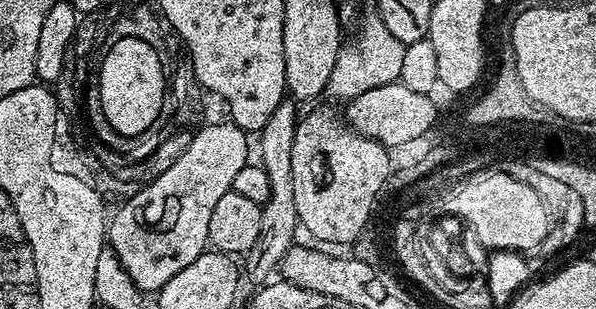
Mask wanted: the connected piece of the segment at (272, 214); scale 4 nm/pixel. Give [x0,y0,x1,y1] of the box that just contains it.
[245,101,300,289]

